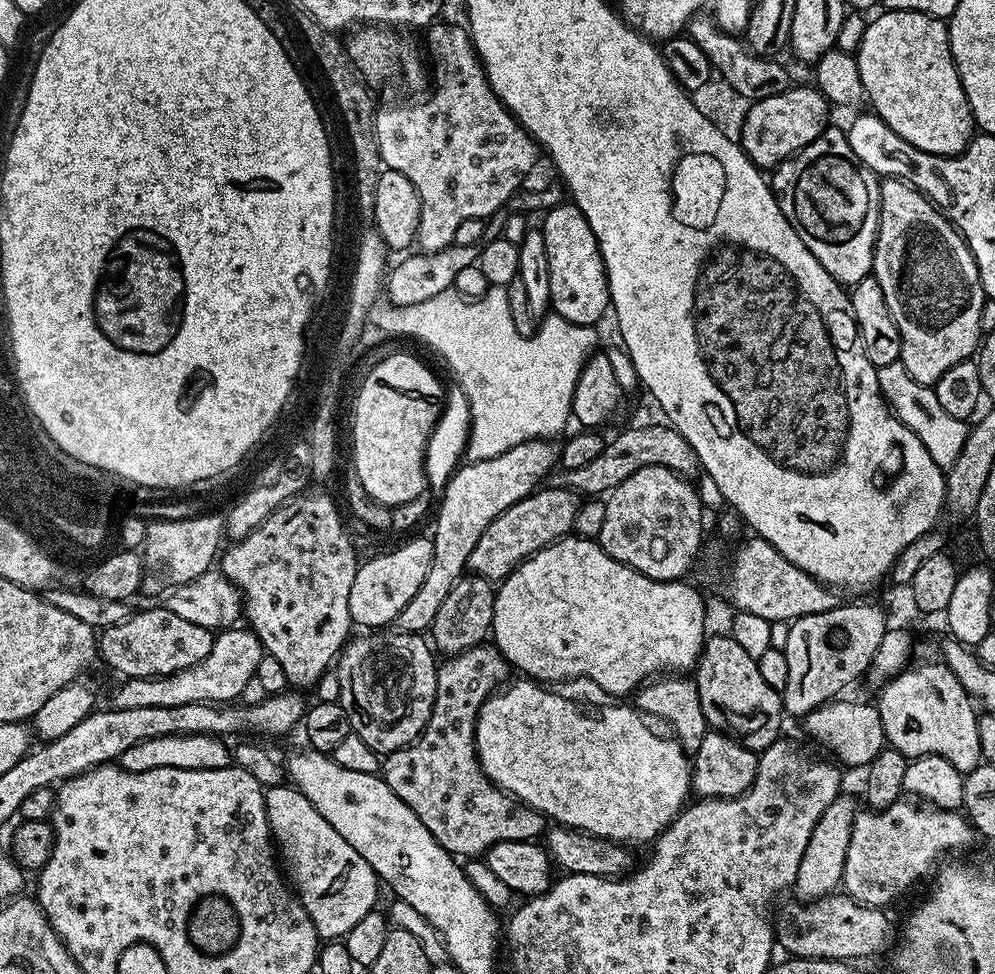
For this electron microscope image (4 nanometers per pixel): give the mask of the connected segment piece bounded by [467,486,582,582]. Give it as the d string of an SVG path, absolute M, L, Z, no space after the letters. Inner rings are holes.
M537 488L526 498L514 502L510 510L502 510L502 514L498 514L498 518L486 526L482 538L478 538L474 550L470 550L467 571L491 582L503 581L523 560L530 559L538 554L538 550L569 535L574 526L574 514L578 514L581 503L581 497L570 488Z

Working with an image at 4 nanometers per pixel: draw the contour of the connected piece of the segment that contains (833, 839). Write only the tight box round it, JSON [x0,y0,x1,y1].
[794,794,858,902]

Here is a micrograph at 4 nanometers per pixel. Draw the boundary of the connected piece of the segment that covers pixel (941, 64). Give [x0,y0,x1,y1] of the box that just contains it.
[856,11,974,156]

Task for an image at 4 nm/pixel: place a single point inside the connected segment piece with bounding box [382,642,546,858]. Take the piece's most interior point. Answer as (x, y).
(439, 776)

